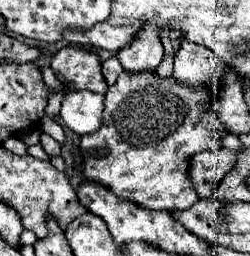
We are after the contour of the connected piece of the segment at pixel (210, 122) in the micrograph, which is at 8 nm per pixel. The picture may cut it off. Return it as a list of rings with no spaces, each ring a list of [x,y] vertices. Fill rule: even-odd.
[[[122,73],[116,81],[116,85],[112,85],[108,91],[106,91],[106,109],[104,109],[104,115],[102,115],[102,127],[92,133],[92,135],[84,135],[82,137],[82,143],[80,143],[80,151],[82,151],[82,157],[84,157],[84,165],[82,165],[82,173],[86,177],[86,181],[96,181],[100,185],[104,185],[106,189],[110,189],[116,197],[122,197],[130,203],[136,203],[140,207],[146,207],[146,209],[188,209],[192,207],[192,201],[198,199],[190,179],[188,179],[188,159],[194,155],[194,153],[200,153],[200,151],[216,151],[216,149],[222,149],[222,135],[226,135],[226,129],[224,125],[220,123],[218,115],[214,113],[214,101],[216,101],[216,91],[214,89],[204,89],[204,87],[188,87],[188,85],[180,85],[176,83],[172,77],[168,79],[160,79],[156,73],[142,73],[142,75],[128,75],[128,73]],[[100,149],[106,149],[104,155],[96,155],[96,151]]]

